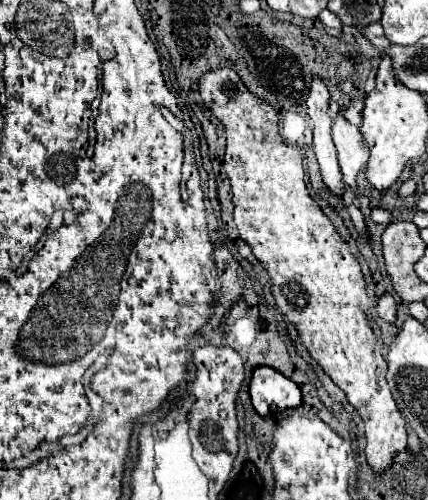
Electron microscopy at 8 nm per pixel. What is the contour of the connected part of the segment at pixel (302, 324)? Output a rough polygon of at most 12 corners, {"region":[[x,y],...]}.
{"region":[[232,68],[226,128],[240,238],[362,416],[376,472],[406,448],[360,262],[310,196],[278,112]]}

